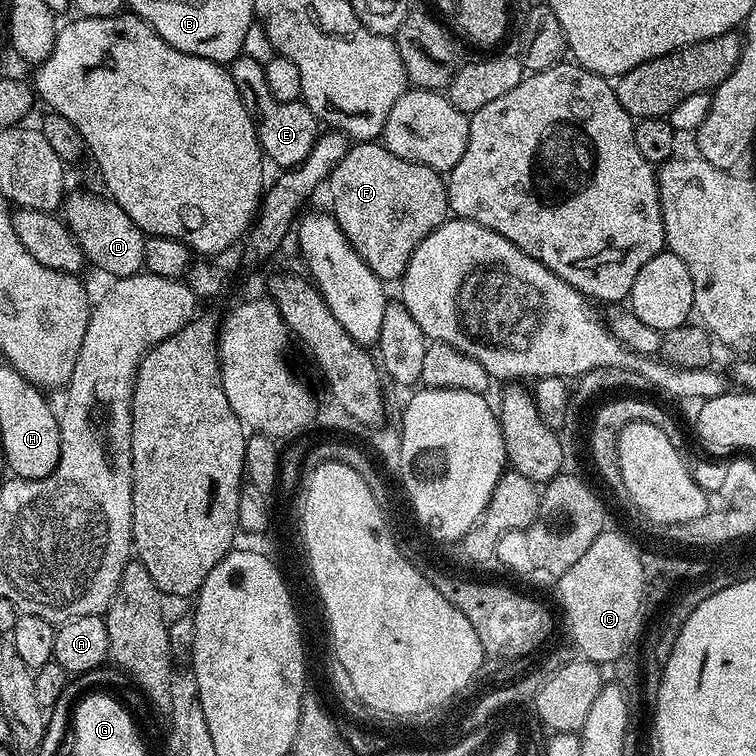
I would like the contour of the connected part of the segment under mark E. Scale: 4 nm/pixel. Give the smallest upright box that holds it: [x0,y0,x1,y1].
[230,55,318,169]

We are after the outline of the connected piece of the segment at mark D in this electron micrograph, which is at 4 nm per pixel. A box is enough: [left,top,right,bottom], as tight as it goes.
[62,191,146,278]

